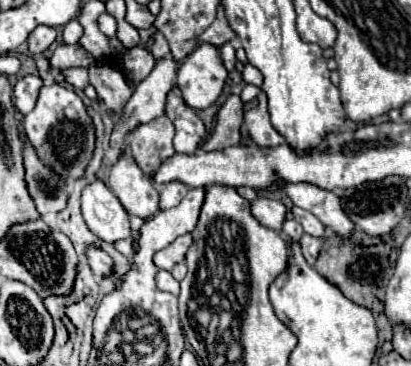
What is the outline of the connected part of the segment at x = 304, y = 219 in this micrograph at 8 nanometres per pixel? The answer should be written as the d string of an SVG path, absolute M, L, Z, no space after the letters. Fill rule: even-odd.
M294 207L292 209L292 215L294 215L294 219L304 227L304 233L308 233L308 235L312 235L312 237L326 237L326 229L324 229L324 225L320 223L320 219L316 217L316 215L312 215L310 211L304 211L304 209L300 209L300 207Z

